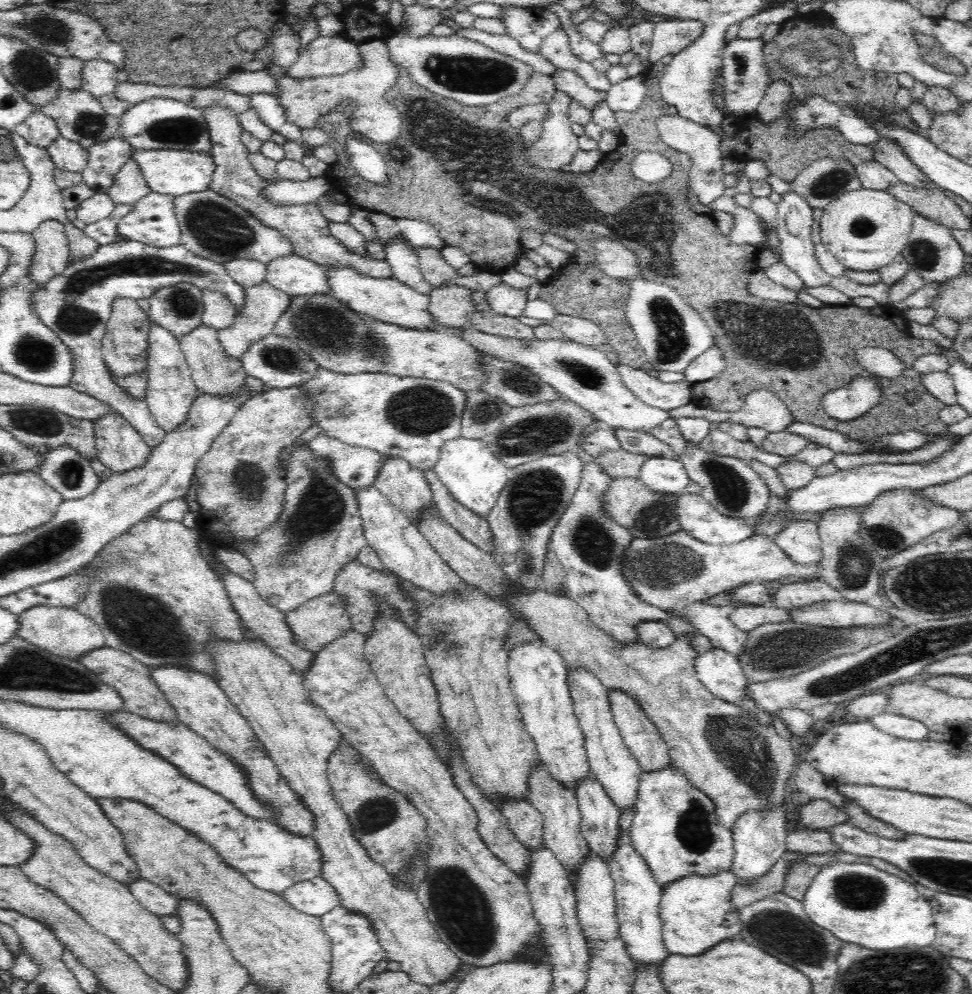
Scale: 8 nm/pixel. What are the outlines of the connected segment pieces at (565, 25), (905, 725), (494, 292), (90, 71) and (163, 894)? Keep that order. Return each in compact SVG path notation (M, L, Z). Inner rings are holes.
M561 4L546 6L546 10L558 16L562 29L569 37L572 53L580 61L591 64L594 60L605 56L601 44L591 42L578 33L577 26L571 22L572 13L568 12Z
M886 711L871 716L868 720L881 732L904 740L926 740L930 732L928 727L919 720Z
M504 282L490 287L485 300L495 314L518 318L523 314L527 299L526 289L514 288Z
M104 60L86 61L82 71L81 89L99 99L115 92L119 68Z
M142 877L134 879L127 887L146 910L158 916L176 915L177 917L179 898L166 892L162 887Z

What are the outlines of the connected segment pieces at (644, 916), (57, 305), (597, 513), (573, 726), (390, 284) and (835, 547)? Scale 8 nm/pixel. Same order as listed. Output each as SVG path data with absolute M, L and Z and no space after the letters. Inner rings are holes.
M634 807L620 811L619 827L620 836L617 847L609 860L611 877L614 879L616 899L616 917L620 923L620 937L626 944L628 955L636 964L650 964L657 966L657 971L668 958L668 950L662 937L662 923L659 904L661 901L662 887L658 885L656 877L652 875L648 863L640 853L636 852L632 839L630 839L630 826L634 818Z
M129 237L127 241L112 241L110 244L100 245L98 250L94 252L94 256L86 258L86 260L78 260L78 262L69 262L64 272L53 276L43 287L40 287L32 297L33 311L38 318L52 331L56 333L58 338L69 348L72 353L73 373L68 386L83 392L88 396L93 396L106 404L117 413L120 413L131 425L142 435L144 442L148 443L152 448L157 447L161 440L167 436L167 432L160 428L154 416L148 408L145 400L136 399L136 397L126 393L126 389L116 385L110 379L110 373L104 355L102 354L102 340L106 332L107 322L112 312L112 302L121 296L122 298L147 299L162 287L169 287L179 282L188 282L196 287L204 289L216 289L224 293L228 297L236 312L244 306L245 288L234 282L234 279L228 274L225 266L212 260L202 259L202 257L188 251L182 245L172 245L167 247L155 247L140 241L136 241L134 237Z
M598 462L584 463L582 482L554 528L549 548L558 555L565 570L568 597L590 615L598 628L626 644L639 638L636 625L640 621L660 620L668 623L671 615L639 598L622 575L622 558L634 536L624 526L610 520L611 517L602 509L604 505L601 503L612 480Z
M540 638L528 641L527 643L516 645L509 652L508 670L511 689L515 694L515 701L519 706L526 731L536 743L540 760L544 762L546 769L548 769L552 777L558 779L566 787L574 789L575 792L577 784L586 777L590 777L591 768L589 767L587 750L584 746L584 733L582 733L578 719L573 711L573 702L569 686L567 685L568 669L562 655L556 649L552 649L544 644L544 641Z
M350 266L342 267L328 267L325 268L325 274L327 274L330 294L338 300L345 303L354 312L360 313L363 316L379 320L388 324L395 324L407 329L416 330L440 330L444 329L443 326L439 326L436 320L433 320L433 316L429 313L429 295L420 294L420 292L414 290L414 288L404 284L396 277L392 278L376 278L364 273L356 271L356 269Z
M836 507L829 508L822 512L824 516L816 522L820 539L822 541L822 556L820 566L820 580L826 581L833 588L840 592L841 599L847 602L858 602L866 604L870 598L882 592L880 575L883 573L882 564L884 557L876 552L866 552L862 546L862 538L860 537L861 527L863 524L863 514L856 507Z

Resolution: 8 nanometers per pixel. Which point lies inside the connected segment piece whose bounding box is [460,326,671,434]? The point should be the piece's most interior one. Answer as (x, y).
(582, 374)

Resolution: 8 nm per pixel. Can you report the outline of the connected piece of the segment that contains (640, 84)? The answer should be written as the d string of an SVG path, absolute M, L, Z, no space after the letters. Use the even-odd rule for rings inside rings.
M645 75L628 77L626 80L612 85L606 92L606 102L614 112L635 112L644 102L646 96Z

